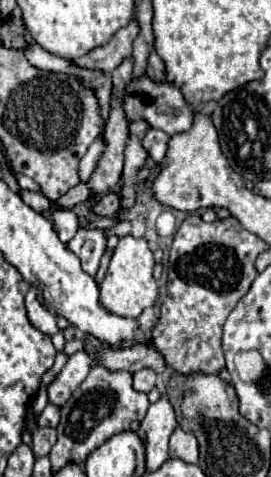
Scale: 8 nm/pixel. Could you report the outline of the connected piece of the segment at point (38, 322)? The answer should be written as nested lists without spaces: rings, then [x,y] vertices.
[[[31,287],[25,295],[25,307],[27,307],[27,315],[29,315],[29,321],[33,327],[37,327],[41,333],[45,335],[55,335],[59,333],[59,327],[57,327],[57,321],[55,321],[55,315],[49,313],[37,299],[37,287]]]

